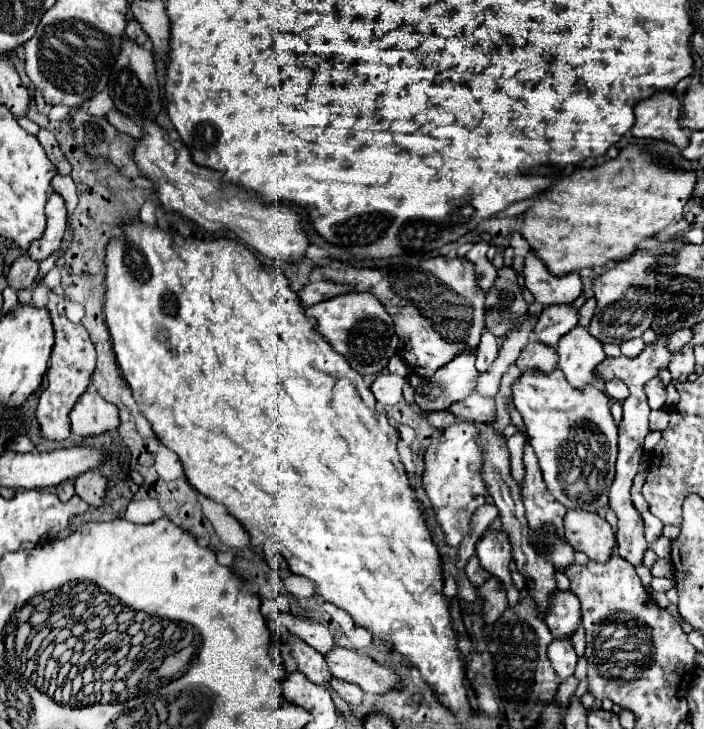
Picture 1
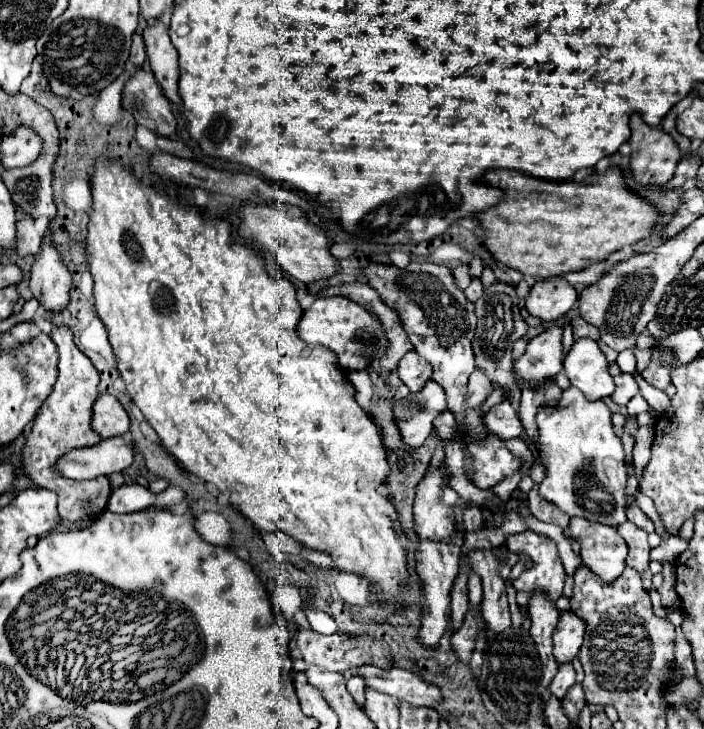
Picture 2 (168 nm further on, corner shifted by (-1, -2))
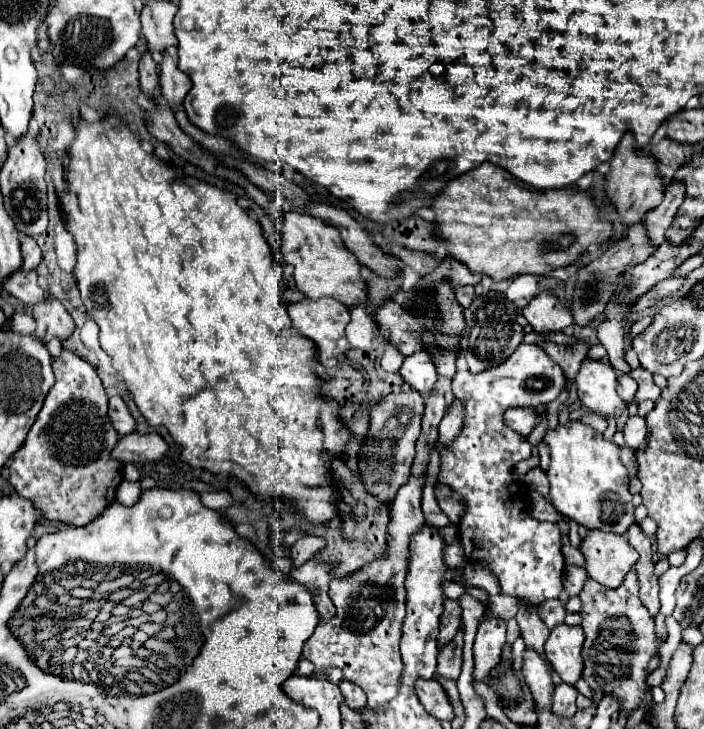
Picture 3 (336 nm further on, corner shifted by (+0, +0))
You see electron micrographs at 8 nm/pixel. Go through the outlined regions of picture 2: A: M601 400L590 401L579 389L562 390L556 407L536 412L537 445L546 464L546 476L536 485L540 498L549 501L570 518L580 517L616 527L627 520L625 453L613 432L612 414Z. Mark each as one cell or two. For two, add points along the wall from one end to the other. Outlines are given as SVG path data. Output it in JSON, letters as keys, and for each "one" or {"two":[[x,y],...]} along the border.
{"A":"one"}

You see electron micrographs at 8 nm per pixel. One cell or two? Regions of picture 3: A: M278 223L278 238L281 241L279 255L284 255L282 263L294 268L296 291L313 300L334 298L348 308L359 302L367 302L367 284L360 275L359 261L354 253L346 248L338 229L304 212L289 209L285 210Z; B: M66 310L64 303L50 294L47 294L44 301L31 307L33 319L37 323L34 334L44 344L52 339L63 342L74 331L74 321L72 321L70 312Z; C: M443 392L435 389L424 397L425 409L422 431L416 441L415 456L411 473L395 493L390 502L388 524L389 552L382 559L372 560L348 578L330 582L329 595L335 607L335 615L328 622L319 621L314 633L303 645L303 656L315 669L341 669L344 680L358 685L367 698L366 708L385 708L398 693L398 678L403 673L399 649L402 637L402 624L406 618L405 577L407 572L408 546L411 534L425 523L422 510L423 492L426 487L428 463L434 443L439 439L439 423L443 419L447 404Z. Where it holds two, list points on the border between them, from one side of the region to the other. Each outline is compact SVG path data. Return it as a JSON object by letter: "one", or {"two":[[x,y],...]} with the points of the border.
{"A":"one","B":"one","C":"one"}

